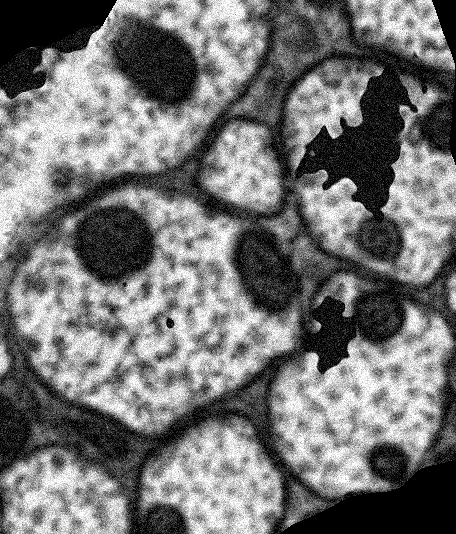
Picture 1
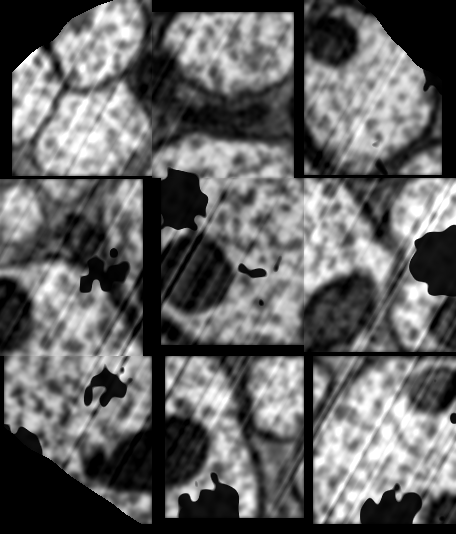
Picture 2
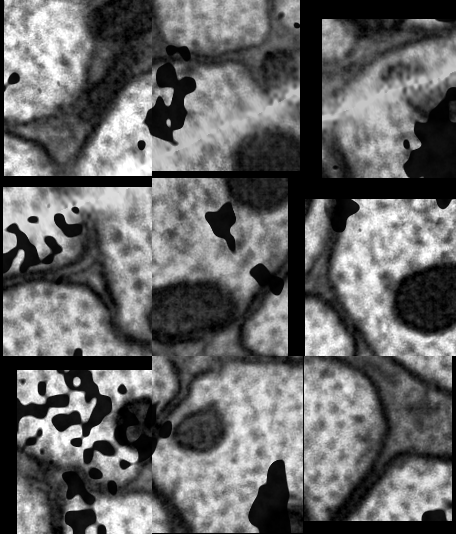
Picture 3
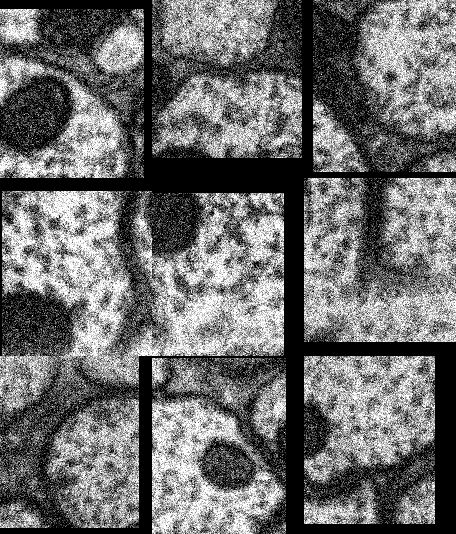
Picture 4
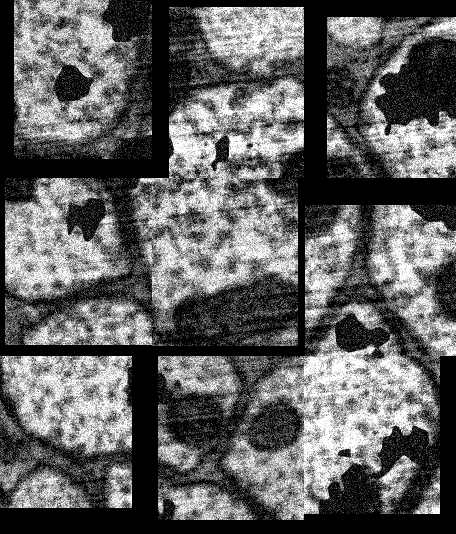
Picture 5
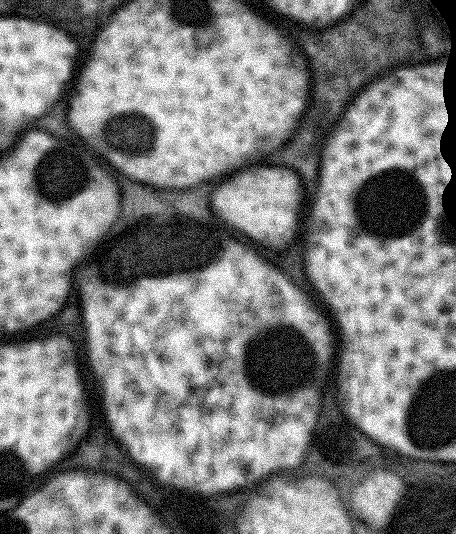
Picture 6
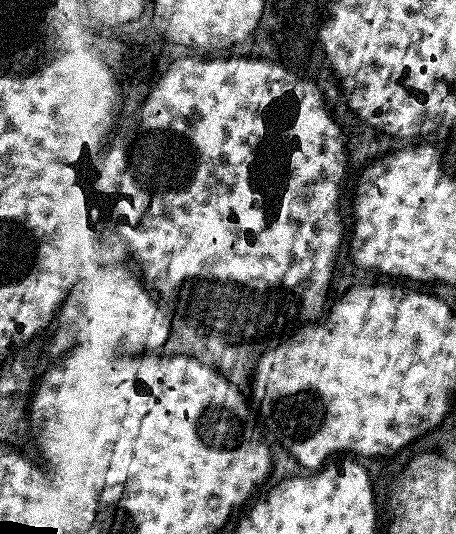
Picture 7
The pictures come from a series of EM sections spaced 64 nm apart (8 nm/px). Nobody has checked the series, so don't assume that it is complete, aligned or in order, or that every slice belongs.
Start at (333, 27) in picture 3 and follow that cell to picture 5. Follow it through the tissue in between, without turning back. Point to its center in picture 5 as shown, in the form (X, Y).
(349, 24)

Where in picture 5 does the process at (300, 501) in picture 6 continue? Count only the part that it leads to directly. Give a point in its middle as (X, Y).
(255, 26)

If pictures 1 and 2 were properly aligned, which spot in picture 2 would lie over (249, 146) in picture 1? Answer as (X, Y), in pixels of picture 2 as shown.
(285, 414)

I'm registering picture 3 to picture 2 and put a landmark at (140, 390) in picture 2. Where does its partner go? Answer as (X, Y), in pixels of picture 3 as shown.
(393, 240)

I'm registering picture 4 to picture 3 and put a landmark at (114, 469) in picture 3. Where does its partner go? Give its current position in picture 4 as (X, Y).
(330, 477)

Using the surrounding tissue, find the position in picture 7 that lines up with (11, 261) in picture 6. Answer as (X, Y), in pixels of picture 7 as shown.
(378, 354)

